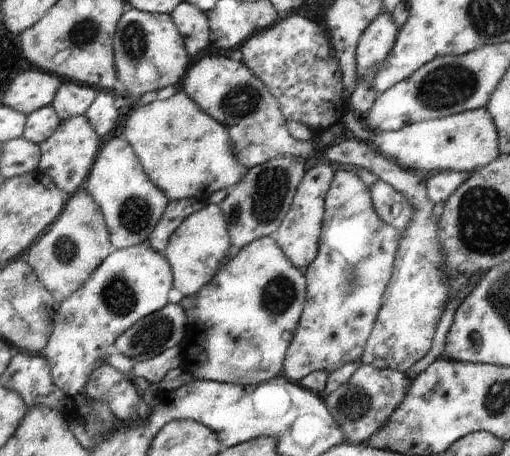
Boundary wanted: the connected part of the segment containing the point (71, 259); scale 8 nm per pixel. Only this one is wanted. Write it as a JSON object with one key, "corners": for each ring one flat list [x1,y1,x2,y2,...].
{"corners":[[83,188,76,192,65,204,63,211,50,225,47,231,25,252,22,259,30,268,41,285,61,304,71,297,78,289,82,288,85,280,101,265,101,262,110,256,116,249,111,245,109,230,101,208,97,207,95,200]]}

